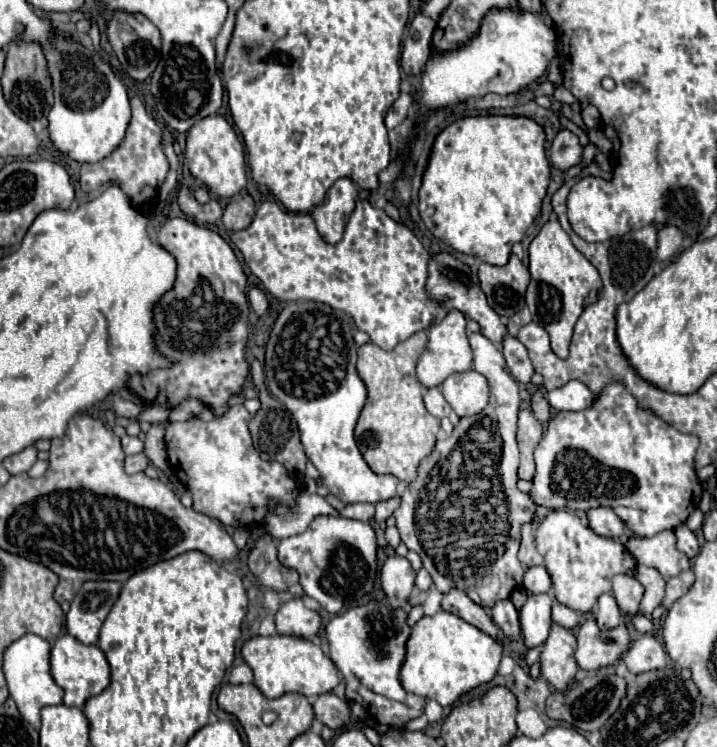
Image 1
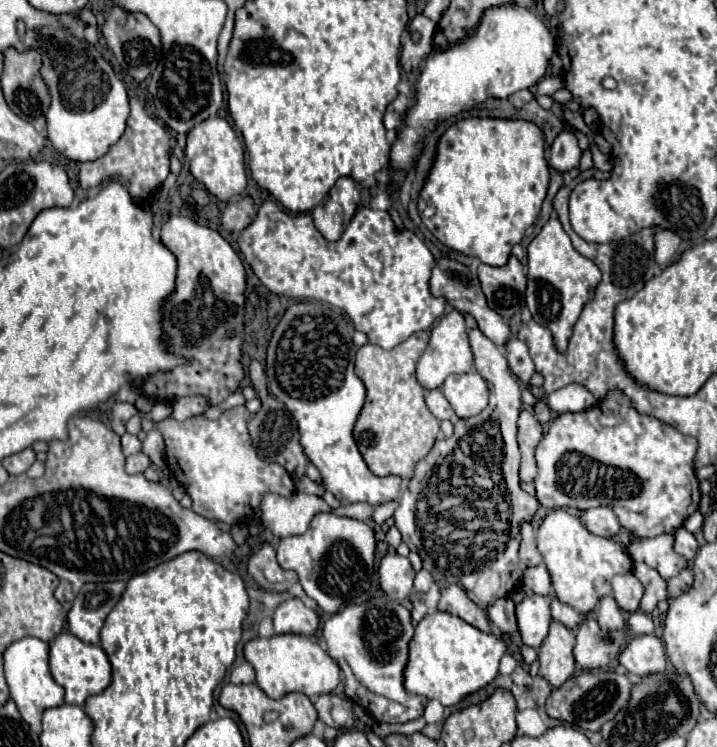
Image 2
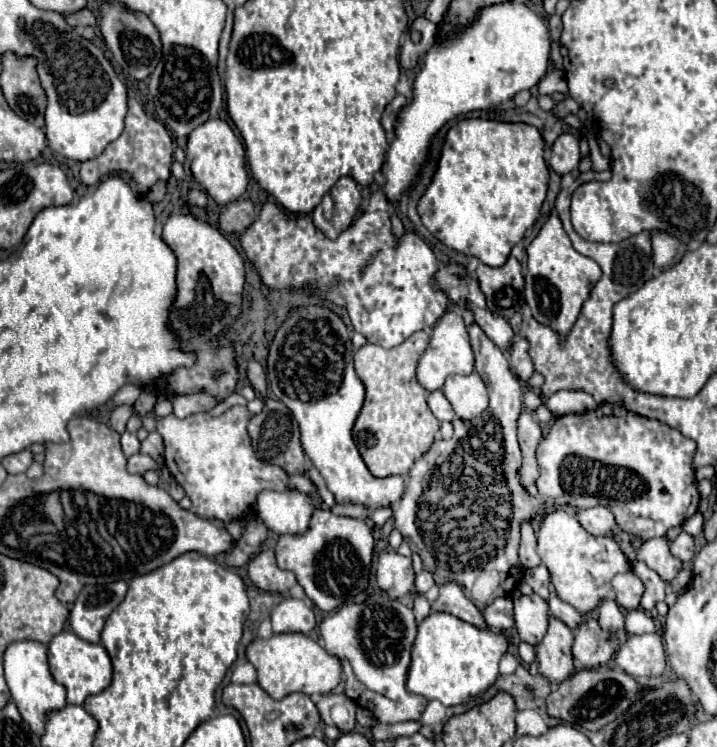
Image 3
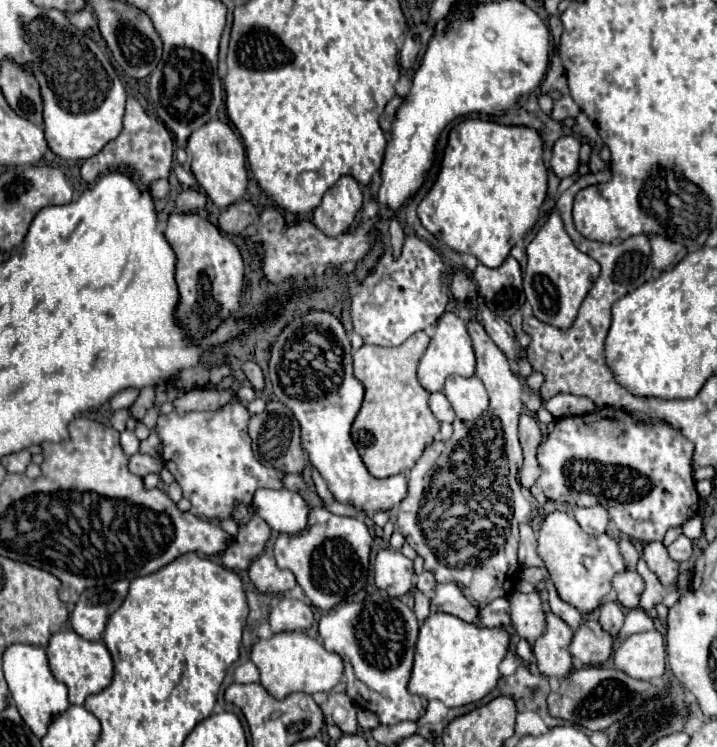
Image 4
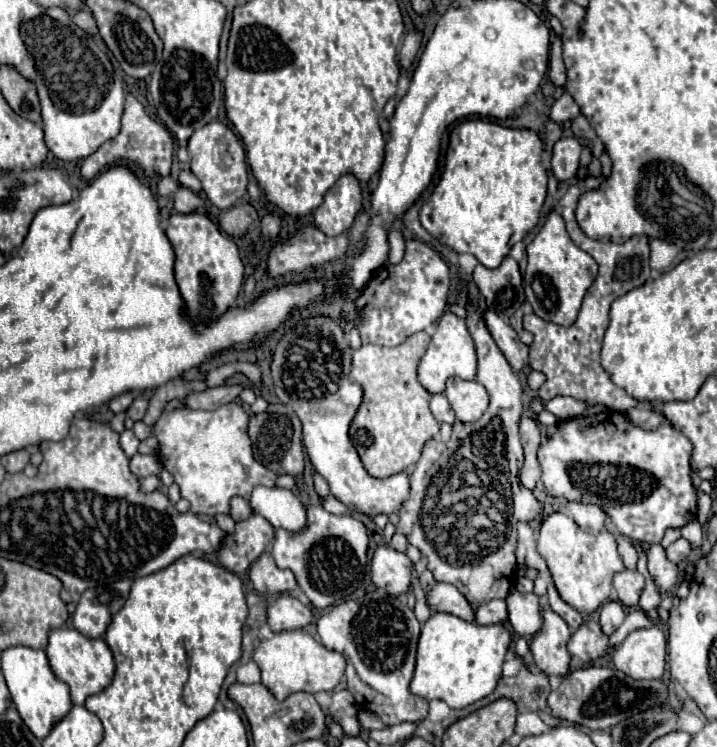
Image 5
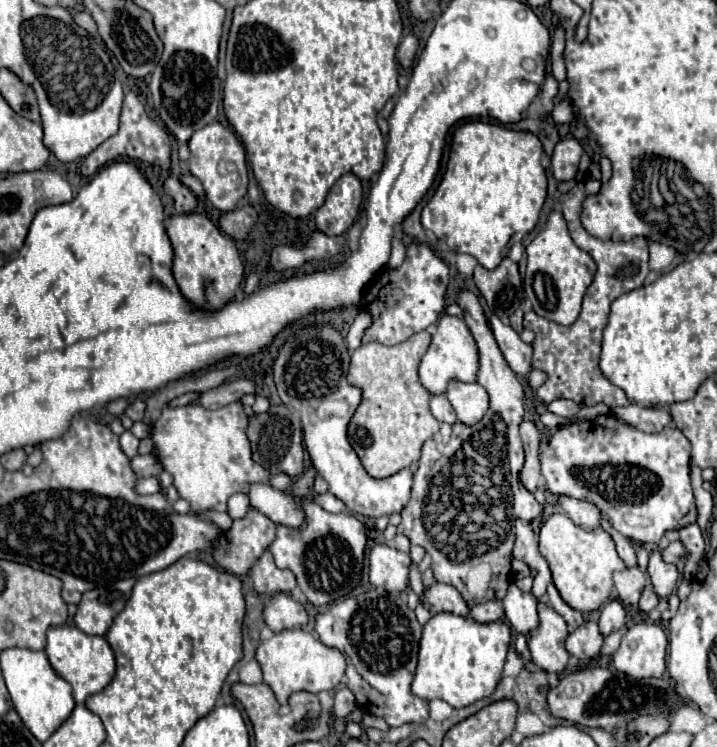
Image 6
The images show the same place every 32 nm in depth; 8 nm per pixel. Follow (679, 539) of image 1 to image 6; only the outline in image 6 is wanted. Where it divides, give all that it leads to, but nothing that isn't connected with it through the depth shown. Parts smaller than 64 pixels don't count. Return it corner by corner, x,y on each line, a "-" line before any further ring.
680,540
672,542
666,550
662,550
662,560
668,564
678,564
684,558
684,544
680,544

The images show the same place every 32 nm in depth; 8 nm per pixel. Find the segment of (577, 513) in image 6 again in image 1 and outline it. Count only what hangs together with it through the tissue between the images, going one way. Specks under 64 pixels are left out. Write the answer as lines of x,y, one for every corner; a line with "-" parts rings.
592,508
586,512
586,518
588,528
600,536
620,538
626,532
624,524
620,524
620,518
612,512
612,508

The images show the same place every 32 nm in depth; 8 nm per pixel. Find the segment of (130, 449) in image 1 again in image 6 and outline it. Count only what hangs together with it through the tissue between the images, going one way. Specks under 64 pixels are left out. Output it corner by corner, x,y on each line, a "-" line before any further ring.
126,430
122,436
120,436
120,446
122,446
122,452
128,456
128,458
134,458
138,454
138,438

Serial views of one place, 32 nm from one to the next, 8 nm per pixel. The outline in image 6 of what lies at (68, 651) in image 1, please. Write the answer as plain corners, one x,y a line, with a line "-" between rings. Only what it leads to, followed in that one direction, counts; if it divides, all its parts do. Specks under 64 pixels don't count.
64,624
64,626
52,626
48,628
48,646
46,646
46,656
52,664
52,668
72,684
72,692
74,692
74,700
80,704
84,702
88,696
100,692
102,688
106,688
116,672
116,660
114,660
114,652
112,646
108,644
106,636
90,636
84,634
80,628
72,626
72,624

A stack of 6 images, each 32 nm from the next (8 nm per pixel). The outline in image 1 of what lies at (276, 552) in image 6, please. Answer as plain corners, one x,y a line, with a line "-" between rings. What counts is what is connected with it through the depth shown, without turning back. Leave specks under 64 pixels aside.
316,516
306,532
280,540
278,560
300,574
300,584
310,598
326,612
336,614
372,590
378,572
376,548
376,536
370,524
342,516

